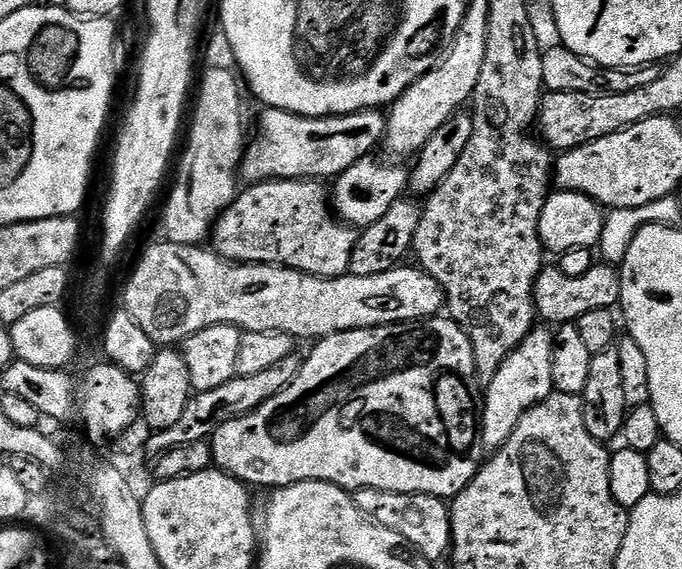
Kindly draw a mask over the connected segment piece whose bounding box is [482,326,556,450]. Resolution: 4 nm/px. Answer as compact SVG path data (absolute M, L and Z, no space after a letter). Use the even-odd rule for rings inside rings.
M547 327L533 328L531 334L508 356L498 374L487 381L482 418L482 442L485 449L495 450L503 446L514 434L514 428L518 426L518 422L522 422L524 415L535 404L542 403L547 396L552 395L555 341L555 335Z

